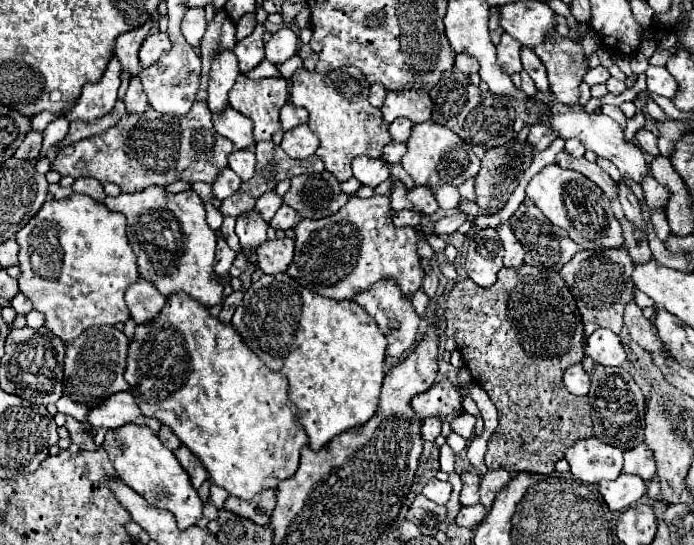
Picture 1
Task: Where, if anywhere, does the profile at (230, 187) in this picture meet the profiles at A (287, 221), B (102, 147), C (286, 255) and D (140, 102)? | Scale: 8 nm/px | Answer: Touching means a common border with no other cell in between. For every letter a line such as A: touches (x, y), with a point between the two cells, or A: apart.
A: apart
B: touches (218, 175)
C: apart
D: apart

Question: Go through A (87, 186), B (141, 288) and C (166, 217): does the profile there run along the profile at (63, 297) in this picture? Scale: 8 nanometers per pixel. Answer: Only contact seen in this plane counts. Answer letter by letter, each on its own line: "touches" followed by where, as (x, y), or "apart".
A: touches (88, 196)
B: touches (125, 300)
C: touches (126, 235)

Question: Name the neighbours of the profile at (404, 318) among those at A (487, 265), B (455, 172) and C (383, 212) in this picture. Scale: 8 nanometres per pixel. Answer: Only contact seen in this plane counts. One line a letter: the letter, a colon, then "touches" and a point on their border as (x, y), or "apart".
A: apart
B: apart
C: touches (385, 280)

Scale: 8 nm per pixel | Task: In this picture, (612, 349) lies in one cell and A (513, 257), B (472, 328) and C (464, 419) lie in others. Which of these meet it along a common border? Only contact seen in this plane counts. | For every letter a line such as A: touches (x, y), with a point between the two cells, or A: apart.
A: apart
B: touches (583, 347)
C: apart

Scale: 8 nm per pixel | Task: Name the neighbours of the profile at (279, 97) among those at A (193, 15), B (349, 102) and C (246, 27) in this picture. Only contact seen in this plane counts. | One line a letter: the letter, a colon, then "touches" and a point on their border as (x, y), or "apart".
A: apart
B: touches (288, 91)
C: apart

